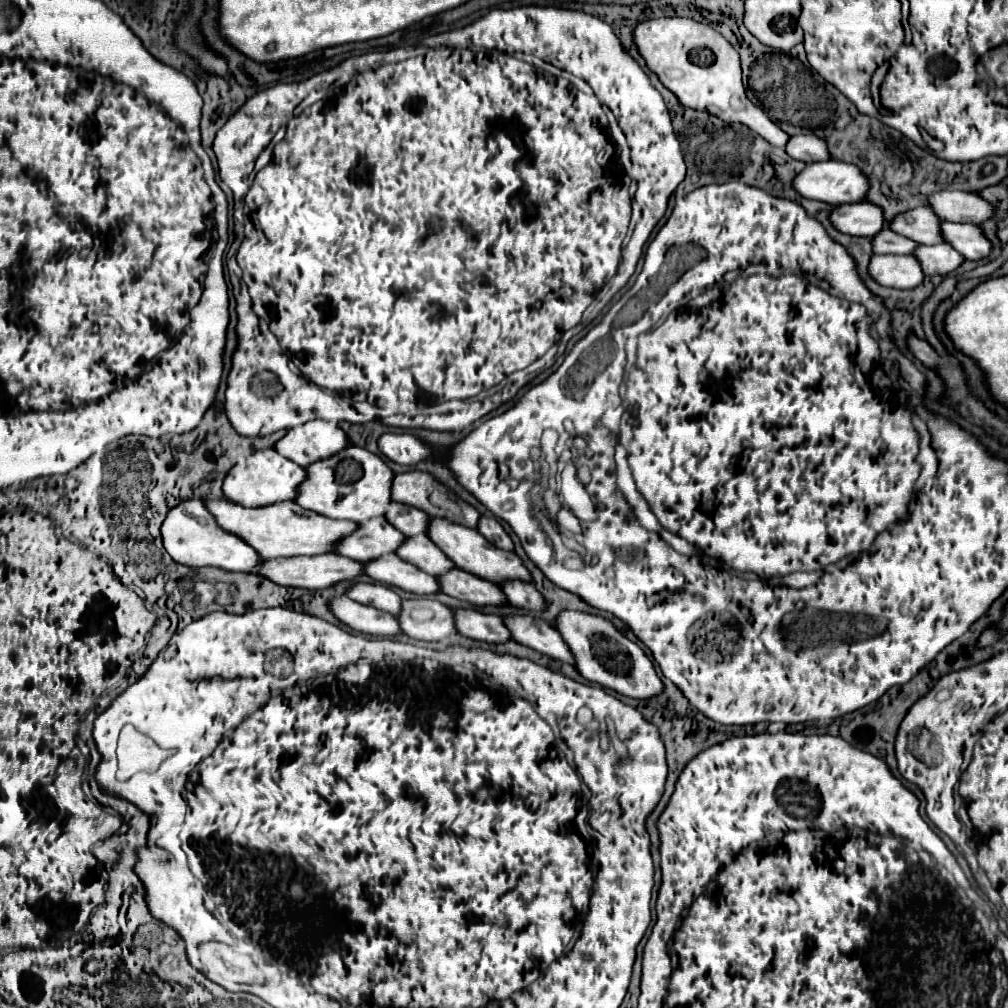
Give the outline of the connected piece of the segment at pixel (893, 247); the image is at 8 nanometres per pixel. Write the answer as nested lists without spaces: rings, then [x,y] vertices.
[[[889,228],[877,232],[871,244],[873,244],[873,254],[911,254],[919,246],[913,240],[907,240],[905,236],[891,232]]]

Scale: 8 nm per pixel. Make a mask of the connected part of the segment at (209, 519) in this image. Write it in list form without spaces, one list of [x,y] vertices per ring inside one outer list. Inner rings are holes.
[[[199,498],[183,500],[167,512],[161,524],[161,538],[169,556],[189,568],[215,566],[227,572],[253,572],[261,564],[261,558],[249,544],[245,544],[237,536],[231,536],[229,532],[223,532],[215,524],[215,518],[207,512]]]

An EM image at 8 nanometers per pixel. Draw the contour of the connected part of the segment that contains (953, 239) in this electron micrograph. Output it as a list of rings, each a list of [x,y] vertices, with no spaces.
[[[941,222],[941,234],[943,240],[967,260],[981,260],[991,252],[991,242],[983,236],[979,226]]]

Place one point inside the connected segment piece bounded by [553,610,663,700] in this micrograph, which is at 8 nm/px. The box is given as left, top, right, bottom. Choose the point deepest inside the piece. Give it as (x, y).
(602, 654)

